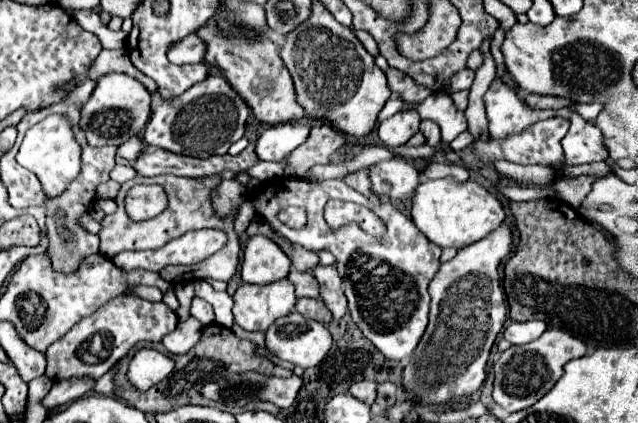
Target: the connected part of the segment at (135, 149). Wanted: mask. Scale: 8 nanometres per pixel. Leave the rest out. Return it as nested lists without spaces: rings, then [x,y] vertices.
[[[131,138],[131,140],[127,140],[125,144],[121,144],[121,146],[117,148],[117,156],[125,158],[125,160],[129,160],[129,162],[133,162],[139,152],[141,152],[141,140],[139,140],[139,138]]]

